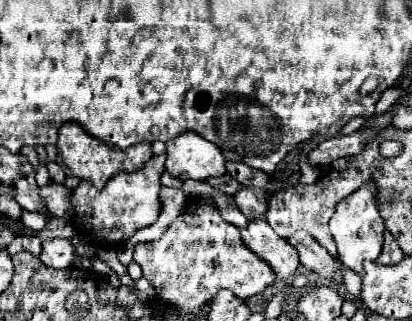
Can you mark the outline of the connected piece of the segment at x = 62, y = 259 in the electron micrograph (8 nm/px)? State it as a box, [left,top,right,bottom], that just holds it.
[39,238,75,270]

